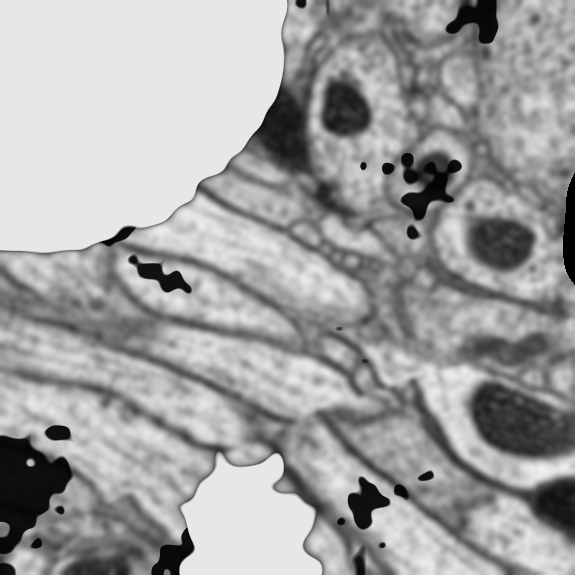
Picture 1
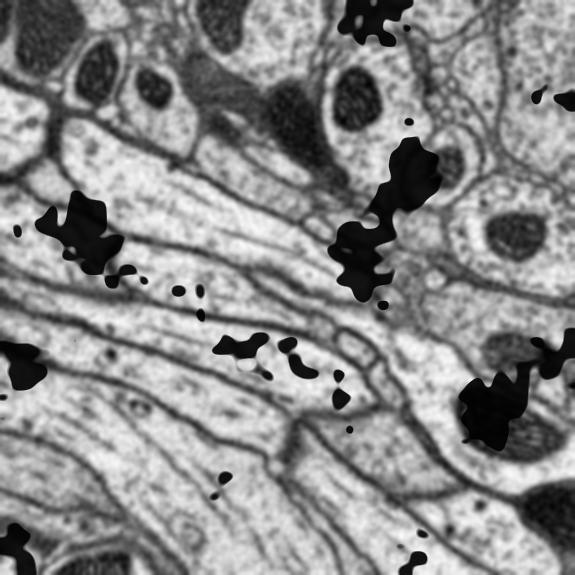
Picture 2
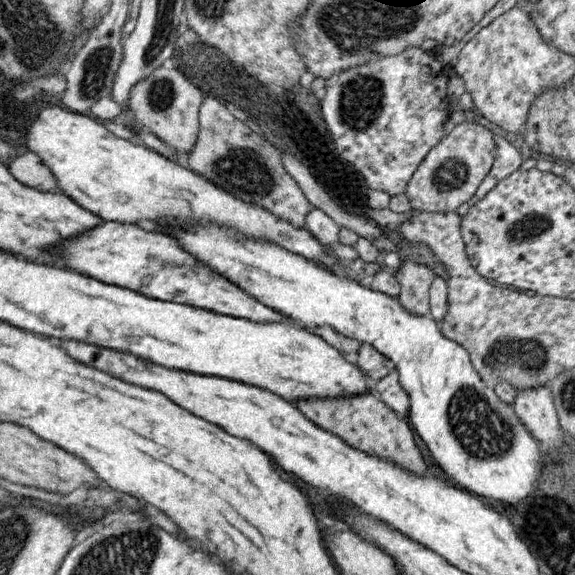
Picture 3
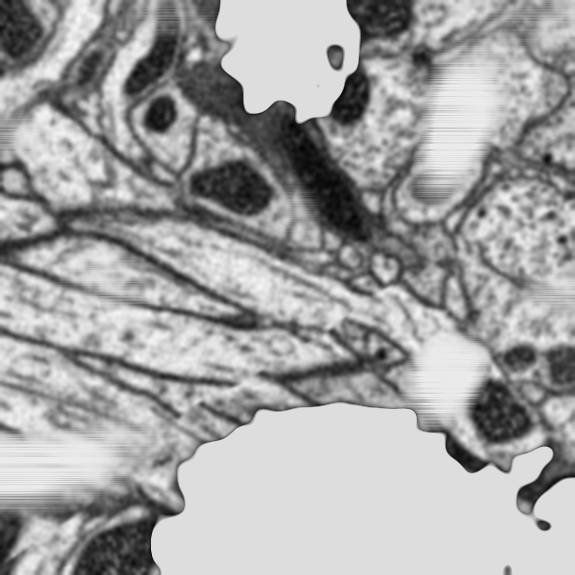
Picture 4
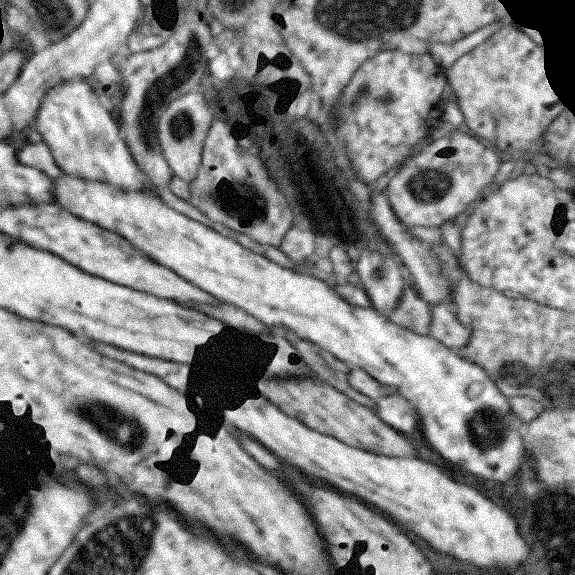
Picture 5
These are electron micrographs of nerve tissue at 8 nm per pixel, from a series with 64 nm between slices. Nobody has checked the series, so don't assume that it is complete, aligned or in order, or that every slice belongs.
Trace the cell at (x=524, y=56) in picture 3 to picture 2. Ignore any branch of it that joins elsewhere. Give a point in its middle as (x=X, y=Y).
(x=475, y=67)

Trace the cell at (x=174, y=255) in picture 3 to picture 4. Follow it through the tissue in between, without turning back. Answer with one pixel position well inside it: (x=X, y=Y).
(x=97, y=264)

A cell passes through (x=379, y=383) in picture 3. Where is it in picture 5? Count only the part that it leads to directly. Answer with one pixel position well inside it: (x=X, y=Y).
(x=392, y=412)

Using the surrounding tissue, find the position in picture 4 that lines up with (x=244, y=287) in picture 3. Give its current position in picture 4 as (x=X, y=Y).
(x=229, y=294)

